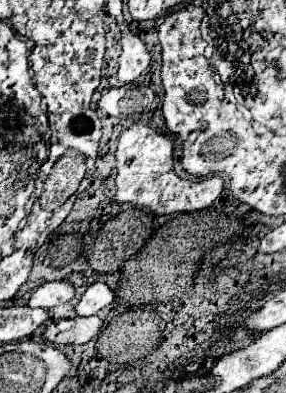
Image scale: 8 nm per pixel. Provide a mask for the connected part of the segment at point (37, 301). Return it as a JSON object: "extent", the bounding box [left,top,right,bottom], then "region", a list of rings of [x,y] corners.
{"extent":[27,281,75,309],"region":[[[51,281],[51,283],[43,283],[27,301],[29,307],[43,307],[43,309],[51,309],[59,303],[65,303],[69,299],[73,299],[75,289],[71,283],[67,281]]]}

